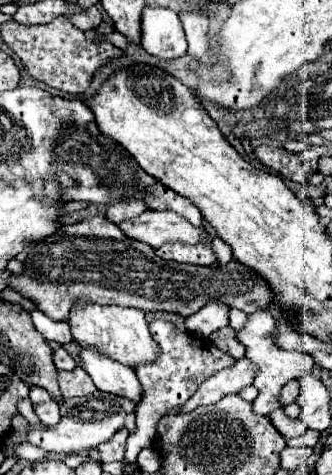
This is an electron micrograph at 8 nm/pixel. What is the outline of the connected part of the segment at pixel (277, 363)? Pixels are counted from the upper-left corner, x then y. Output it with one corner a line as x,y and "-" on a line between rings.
259,309
255,313
251,313
247,317
247,323
243,329
235,331
235,337
239,343
245,345
245,357
253,363
253,367
257,369
255,377
253,377
253,385
259,389
259,397
253,401
253,411
257,415
269,415
273,409
279,409
279,391
281,387
291,381
291,379
299,379
305,377
313,371
313,357
301,351
283,351
277,343
275,343
275,335
279,333
279,325
275,321
275,317
269,313
269,309

